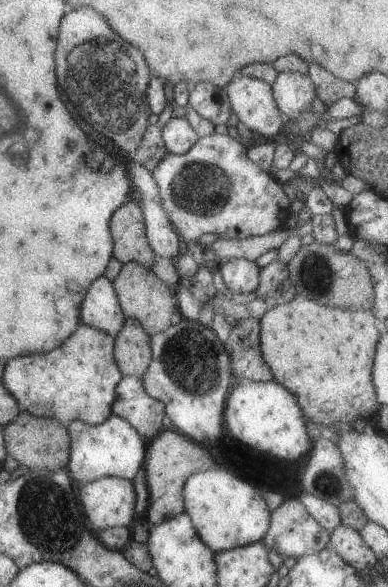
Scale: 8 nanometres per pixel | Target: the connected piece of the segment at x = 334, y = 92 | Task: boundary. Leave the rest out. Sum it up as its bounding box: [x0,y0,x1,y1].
[308,65,357,107]

